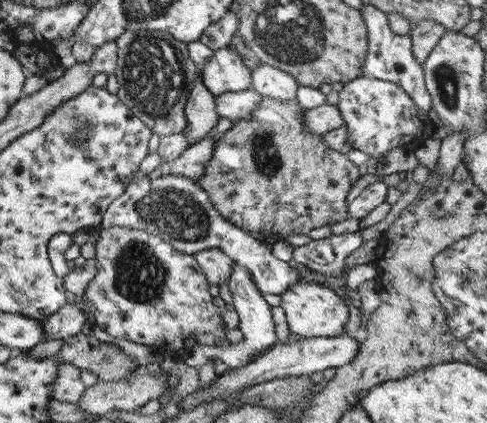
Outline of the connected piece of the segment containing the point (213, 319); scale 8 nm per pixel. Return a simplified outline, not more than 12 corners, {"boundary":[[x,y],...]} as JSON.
{"boundary":[[97,228],[82,295],[109,336],[229,346],[193,255]]}

